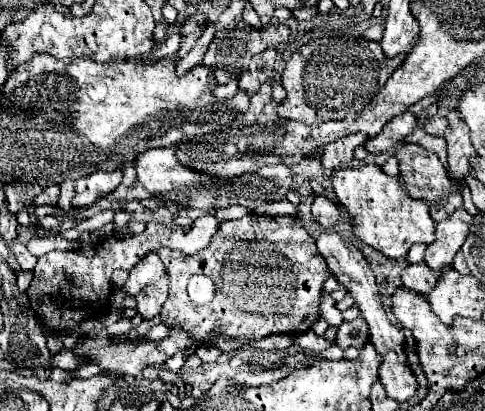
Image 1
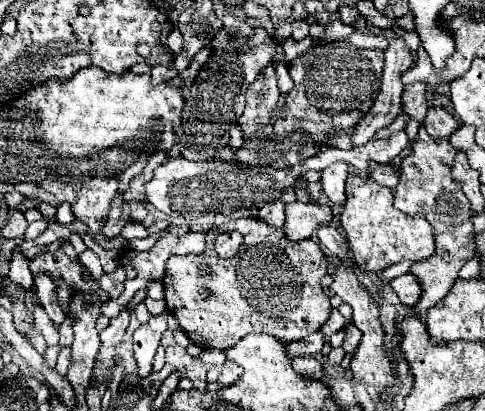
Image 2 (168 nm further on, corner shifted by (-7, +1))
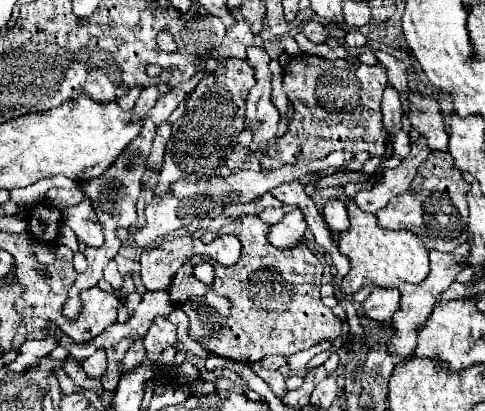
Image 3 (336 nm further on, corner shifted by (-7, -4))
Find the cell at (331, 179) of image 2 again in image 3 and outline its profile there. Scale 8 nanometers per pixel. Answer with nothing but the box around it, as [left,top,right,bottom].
[323,199,349,235]

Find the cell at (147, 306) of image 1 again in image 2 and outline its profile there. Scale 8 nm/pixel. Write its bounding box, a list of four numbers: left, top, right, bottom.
[133,314,167,378]

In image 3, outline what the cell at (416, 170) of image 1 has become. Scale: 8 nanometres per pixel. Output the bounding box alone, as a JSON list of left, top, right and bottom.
[375,151,469,253]

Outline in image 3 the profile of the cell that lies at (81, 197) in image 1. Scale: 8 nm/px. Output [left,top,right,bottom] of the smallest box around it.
[63,199,105,247]

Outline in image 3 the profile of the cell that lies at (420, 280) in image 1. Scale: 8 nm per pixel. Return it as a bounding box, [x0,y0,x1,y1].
[361,291,399,321]

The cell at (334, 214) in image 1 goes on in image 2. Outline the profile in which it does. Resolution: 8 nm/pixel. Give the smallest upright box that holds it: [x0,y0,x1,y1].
[285,202,333,240]

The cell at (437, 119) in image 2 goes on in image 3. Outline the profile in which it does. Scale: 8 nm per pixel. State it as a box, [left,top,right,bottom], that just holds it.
[405,93,447,151]

